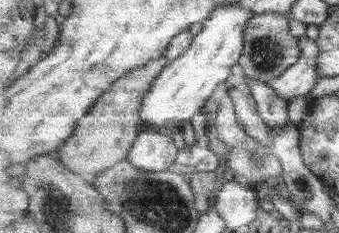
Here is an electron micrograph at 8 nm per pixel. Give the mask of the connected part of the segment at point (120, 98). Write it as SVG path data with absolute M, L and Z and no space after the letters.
M166 54L158 59L117 80L97 99L89 109L89 114L78 120L73 136L61 147L61 152L56 153L56 157L61 158L63 165L84 176L92 184L97 174L113 168L117 162L125 158L128 159L136 137L140 133L140 124L143 122L140 112L144 106L145 95L170 64Z

